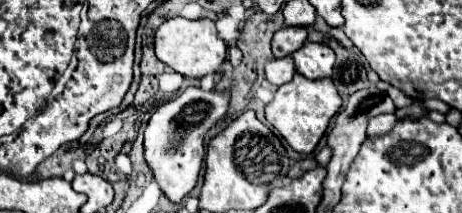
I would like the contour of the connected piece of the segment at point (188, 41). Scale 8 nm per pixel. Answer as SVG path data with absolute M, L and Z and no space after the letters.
M173 17L167 19L155 33L155 55L159 61L169 65L175 73L201 79L211 73L219 73L225 57L227 57L227 45L217 37L215 23L211 19L183 19Z

